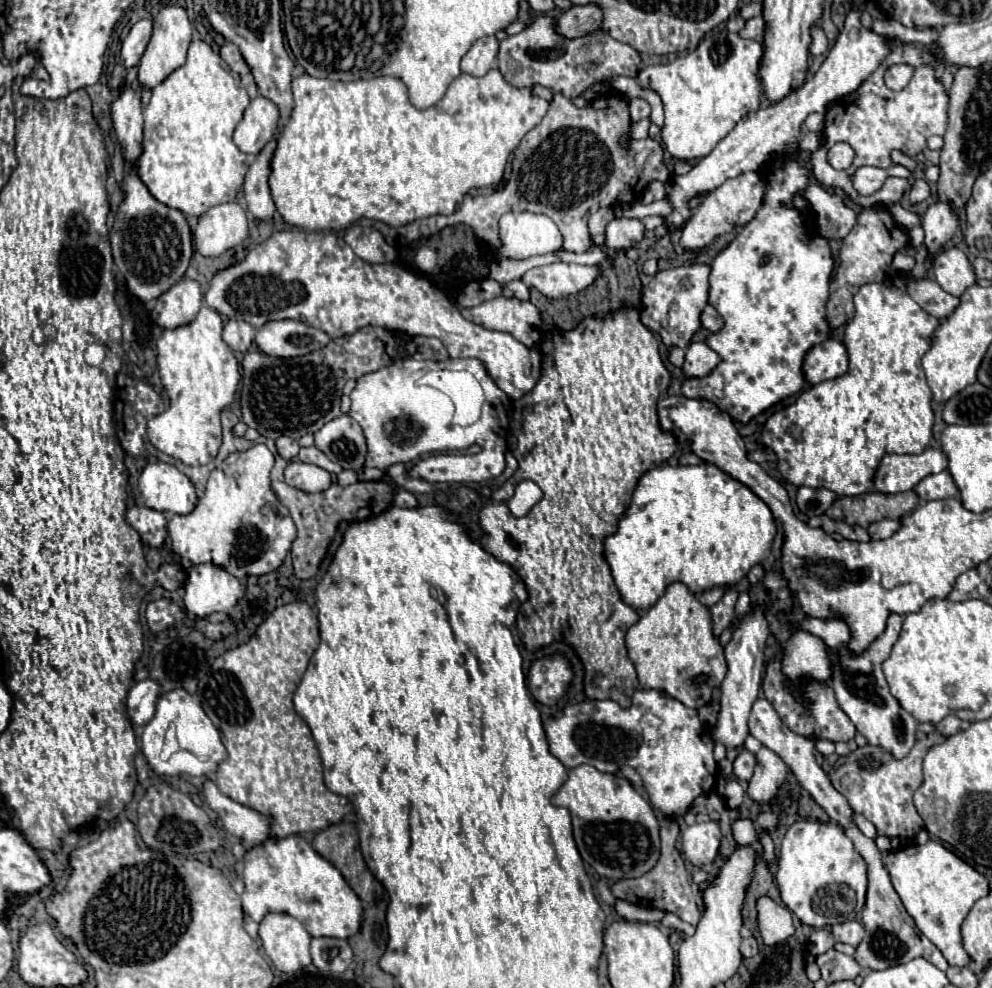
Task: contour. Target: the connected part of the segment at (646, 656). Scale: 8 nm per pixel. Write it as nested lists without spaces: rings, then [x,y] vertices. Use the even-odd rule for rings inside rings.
[[[683,583],[669,585],[665,595],[627,629],[625,641],[627,649],[631,647],[631,661],[637,669],[641,687],[663,689],[667,695],[693,709],[711,703],[713,687],[719,687],[727,673],[723,647],[713,633],[711,613]],[[697,675],[709,675],[709,681],[695,685],[693,677]]]

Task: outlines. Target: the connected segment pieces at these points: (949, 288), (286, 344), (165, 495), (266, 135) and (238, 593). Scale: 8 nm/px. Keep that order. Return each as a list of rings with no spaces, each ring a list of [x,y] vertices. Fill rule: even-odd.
[[[957,247],[943,249],[939,255],[935,255],[933,273],[941,289],[955,297],[961,297],[961,293],[975,283],[975,273],[971,263],[967,255]]]
[[[267,321],[255,337],[257,347],[271,357],[301,357],[329,343],[329,337],[301,321]]]
[[[155,461],[149,463],[139,477],[139,491],[143,503],[157,511],[171,511],[175,515],[187,515],[197,505],[195,487],[177,467]]]
[[[267,97],[251,99],[249,107],[243,113],[241,123],[235,129],[235,145],[245,151],[257,155],[273,137],[279,125],[279,109]]]
[[[201,563],[189,571],[185,583],[185,609],[195,617],[229,613],[245,597],[245,583],[223,567]]]

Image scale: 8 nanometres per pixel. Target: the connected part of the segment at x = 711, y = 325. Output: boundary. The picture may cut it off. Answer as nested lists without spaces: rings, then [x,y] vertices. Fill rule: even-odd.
[[[707,305],[707,307],[703,309],[703,313],[701,313],[701,323],[703,323],[703,327],[709,329],[711,333],[715,333],[715,331],[719,331],[719,329],[723,327],[721,315],[719,315],[711,305]]]

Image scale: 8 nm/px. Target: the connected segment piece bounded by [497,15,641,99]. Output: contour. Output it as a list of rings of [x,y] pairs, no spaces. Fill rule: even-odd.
[[[539,15],[521,33],[507,37],[499,47],[499,71],[513,87],[543,85],[553,93],[563,93],[567,99],[581,95],[587,87],[601,81],[611,81],[619,75],[637,77],[639,53],[625,43],[613,41],[607,33],[595,31],[579,39],[565,39],[555,31],[555,19]]]

